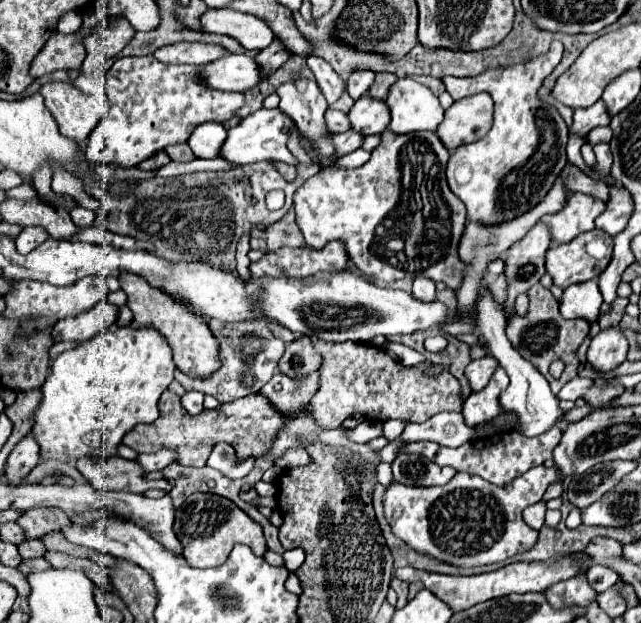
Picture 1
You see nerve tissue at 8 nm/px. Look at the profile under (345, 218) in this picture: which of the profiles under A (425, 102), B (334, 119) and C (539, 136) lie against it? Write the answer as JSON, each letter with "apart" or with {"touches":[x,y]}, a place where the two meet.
{"A":{"touches":[410,132]},"B":"apart","C":{"touches":[452,190]}}

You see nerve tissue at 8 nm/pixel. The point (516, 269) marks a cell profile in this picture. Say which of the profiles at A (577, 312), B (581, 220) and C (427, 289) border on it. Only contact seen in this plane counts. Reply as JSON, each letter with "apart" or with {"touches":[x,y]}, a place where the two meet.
{"A":"apart","B":{"touches":[548,230]},"C":"apart"}

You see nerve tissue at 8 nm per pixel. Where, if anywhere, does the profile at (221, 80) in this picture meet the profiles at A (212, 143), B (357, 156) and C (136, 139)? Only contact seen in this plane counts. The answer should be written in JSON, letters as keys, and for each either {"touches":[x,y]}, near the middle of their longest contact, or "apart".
{"A":"apart","B":"apart","C":{"touches":[214,87]}}

